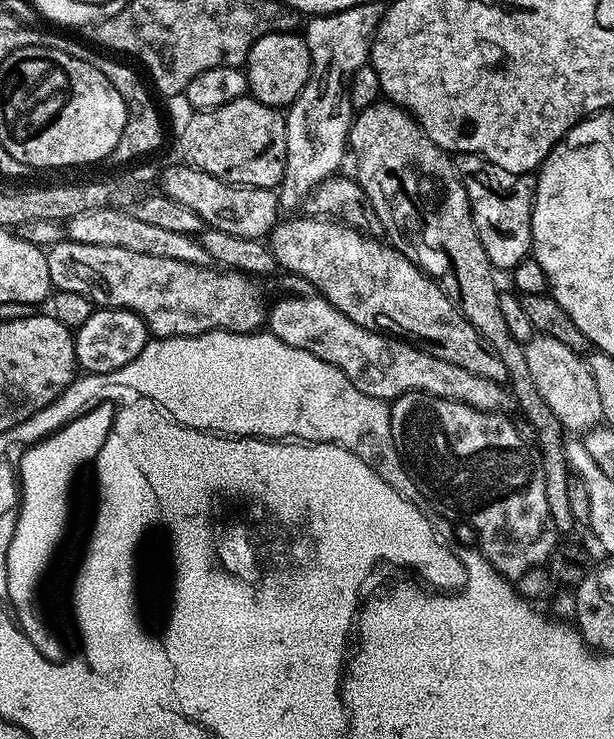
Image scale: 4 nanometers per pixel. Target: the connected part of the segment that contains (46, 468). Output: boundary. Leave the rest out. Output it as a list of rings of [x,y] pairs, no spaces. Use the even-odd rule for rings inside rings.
[[[105,402],[76,416],[68,424],[63,425],[51,436],[45,436],[36,452],[28,452],[28,460],[24,460],[24,516],[20,516],[20,532],[16,532],[16,544],[12,544],[12,564],[8,564],[9,588],[12,588],[12,600],[16,600],[16,608],[20,608],[20,620],[24,623],[28,635],[35,644],[40,644],[48,656],[60,656],[60,648],[52,644],[52,636],[36,624],[36,616],[32,616],[32,584],[36,584],[36,572],[40,572],[40,564],[44,564],[44,556],[48,556],[48,548],[52,548],[52,540],[65,539],[64,527],[68,524],[68,491],[72,488],[72,479],[83,464],[91,465],[96,455],[102,450],[102,442],[106,442],[106,434],[110,434],[112,419],[116,416],[115,407]]]

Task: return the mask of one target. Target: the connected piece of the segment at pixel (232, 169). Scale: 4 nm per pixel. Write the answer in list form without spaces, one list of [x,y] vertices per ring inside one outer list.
[[[245,94],[234,102],[226,102],[226,106],[205,112],[193,111],[191,115],[180,136],[180,148],[187,163],[206,174],[214,174],[214,178],[227,184],[270,189],[279,186],[288,157],[283,111]]]

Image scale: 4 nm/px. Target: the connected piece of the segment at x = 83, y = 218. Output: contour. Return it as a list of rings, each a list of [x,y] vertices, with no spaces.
[[[109,206],[74,214],[74,218],[66,222],[67,239],[86,246],[122,246],[122,250],[134,250],[134,254],[151,254],[153,258],[174,258],[174,262],[190,262],[203,268],[213,263],[210,254],[206,254],[206,246],[196,236],[161,230],[159,226],[134,218],[132,211],[124,209],[123,212],[116,207]]]

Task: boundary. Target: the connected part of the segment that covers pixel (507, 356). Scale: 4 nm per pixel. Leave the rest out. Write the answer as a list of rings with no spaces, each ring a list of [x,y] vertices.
[[[377,102],[359,109],[355,113],[352,121],[352,129],[348,131],[348,148],[350,149],[350,156],[356,159],[356,172],[354,171],[354,178],[362,186],[364,193],[368,195],[368,200],[372,204],[372,209],[376,212],[376,218],[379,227],[382,232],[385,232],[387,243],[393,248],[397,248],[404,257],[410,262],[414,262],[420,269],[431,276],[433,280],[439,284],[440,289],[452,299],[452,305],[464,315],[466,322],[470,322],[470,326],[474,326],[474,330],[478,330],[478,334],[482,340],[485,340],[491,348],[498,354],[498,358],[502,358],[502,362],[506,365],[508,371],[508,378],[510,383],[510,391],[515,399],[517,409],[522,413],[524,411],[525,416],[529,422],[536,427],[536,440],[540,443],[540,452],[538,459],[544,469],[544,481],[546,482],[546,506],[550,506],[550,518],[554,518],[554,526],[557,533],[564,534],[564,532],[572,532],[575,528],[578,528],[578,521],[574,518],[574,514],[570,514],[570,490],[568,489],[570,483],[570,469],[568,466],[568,460],[564,457],[563,442],[566,438],[565,429],[560,427],[558,418],[554,414],[554,410],[550,410],[550,406],[546,406],[546,402],[542,398],[542,394],[538,394],[538,390],[534,386],[534,378],[530,378],[530,366],[526,366],[526,354],[524,353],[524,344],[521,341],[516,340],[510,330],[506,327],[506,322],[502,318],[502,306],[500,305],[500,293],[501,289],[496,288],[496,280],[494,275],[494,269],[492,263],[486,258],[486,250],[482,250],[482,242],[478,238],[478,230],[474,230],[474,222],[472,221],[472,211],[470,210],[470,202],[468,201],[468,195],[464,189],[464,181],[460,179],[460,173],[457,165],[454,163],[453,157],[444,149],[431,140],[424,131],[421,130],[419,124],[416,123],[409,112],[405,112],[404,109],[399,108],[397,104],[391,102]]]

